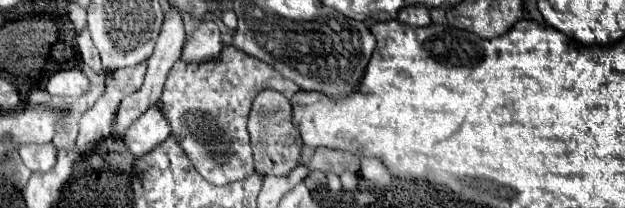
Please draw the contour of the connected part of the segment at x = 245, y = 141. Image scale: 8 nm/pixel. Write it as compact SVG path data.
M226 47L222 55L210 63L174 63L164 85L162 109L172 125L172 135L178 137L178 143L206 181L228 185L254 173L246 121L256 91L264 87L278 89L288 99L300 91L296 83L284 79L268 63L246 55L236 47Z

